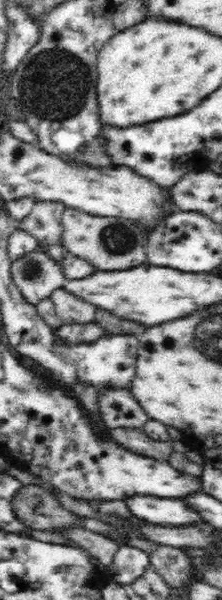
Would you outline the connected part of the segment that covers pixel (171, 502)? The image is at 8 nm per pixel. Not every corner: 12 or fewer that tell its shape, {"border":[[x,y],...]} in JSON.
{"border":[[135,495],[123,503],[136,518],[179,526],[201,521],[180,499]]}

